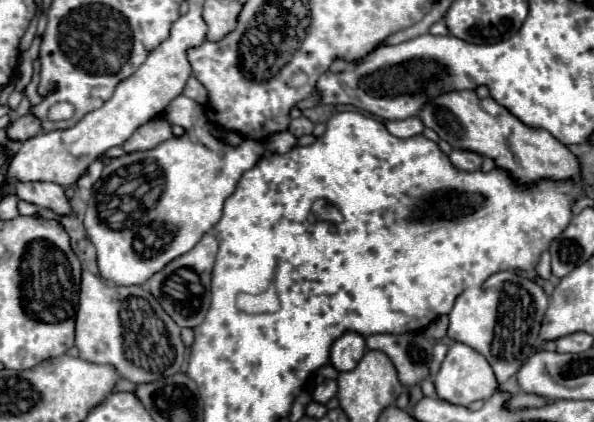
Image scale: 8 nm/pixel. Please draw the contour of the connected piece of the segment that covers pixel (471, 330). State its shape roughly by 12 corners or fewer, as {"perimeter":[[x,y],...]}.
{"perimeter":[[514,271],[464,291],[448,337],[498,383],[538,341],[548,297]]}

